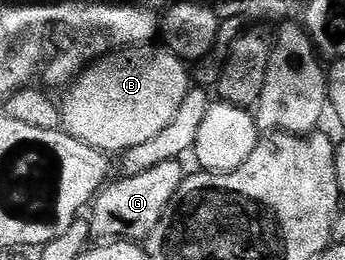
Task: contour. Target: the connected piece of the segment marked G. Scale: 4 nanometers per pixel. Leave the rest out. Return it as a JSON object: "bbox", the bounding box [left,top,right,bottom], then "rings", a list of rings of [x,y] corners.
{"bbox":[89,160,183,242],"rings":[[[180,160],[167,161],[139,175],[122,176],[121,181],[110,180],[91,202],[93,217],[89,221],[90,234],[97,239],[144,242],[151,231],[159,227],[159,219],[163,219],[167,203],[171,203],[175,191],[179,191],[183,176],[181,164]]]}

